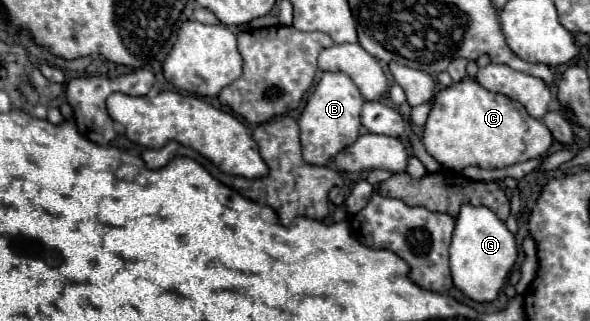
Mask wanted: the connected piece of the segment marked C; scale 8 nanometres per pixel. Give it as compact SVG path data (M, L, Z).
M474 79L454 83L436 95L422 135L426 151L440 165L454 171L462 171L470 165L504 169L520 161L540 159L550 149L552 141L548 127L544 127L540 119L532 119L518 101L486 91Z

